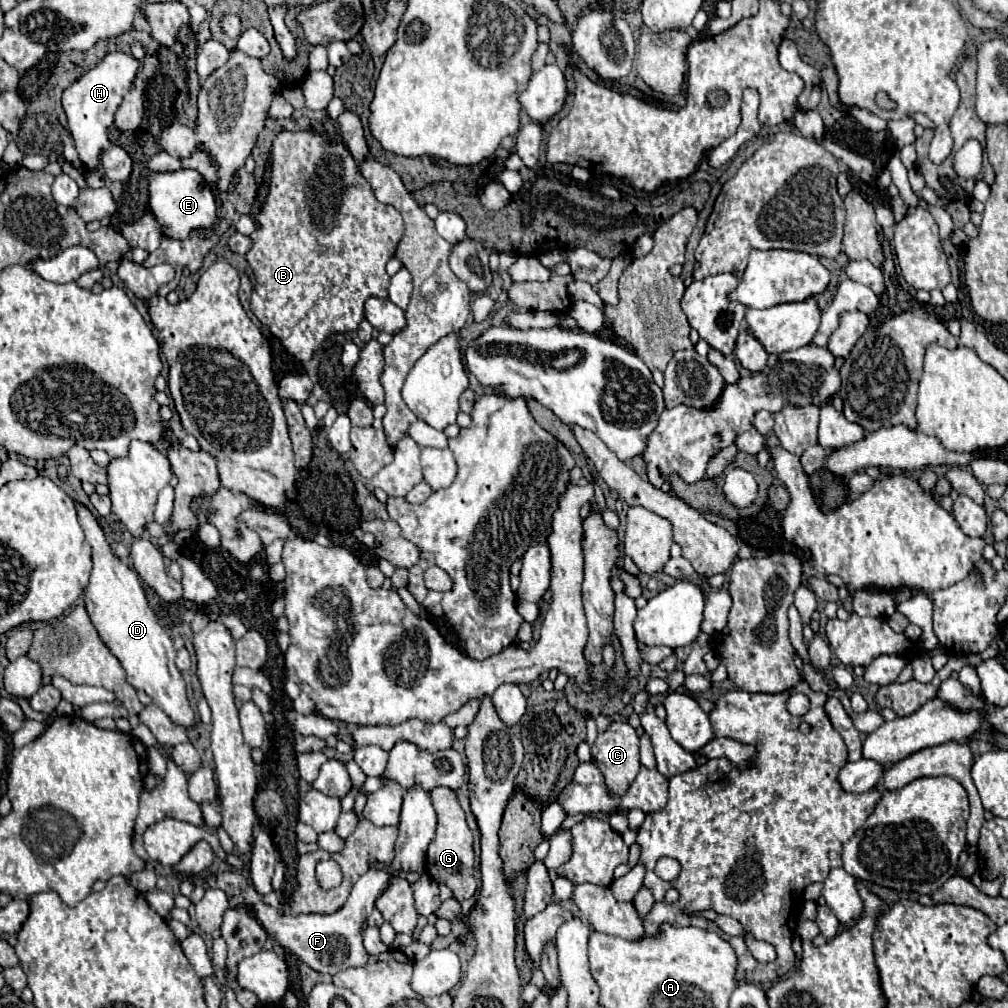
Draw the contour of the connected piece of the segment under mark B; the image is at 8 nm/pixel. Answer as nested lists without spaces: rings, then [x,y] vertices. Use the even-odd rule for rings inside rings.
[[[334,120],[334,132],[314,132],[314,130],[306,130],[306,132],[280,132],[273,140],[271,156],[270,156],[270,192],[266,196],[266,202],[262,206],[262,212],[258,216],[260,226],[250,234],[254,246],[252,250],[246,254],[248,264],[254,272],[256,278],[256,286],[254,286],[254,294],[252,294],[252,302],[250,308],[254,312],[254,316],[266,324],[270,328],[270,332],[282,342],[282,346],[298,360],[298,362],[308,362],[312,358],[312,352],[316,350],[316,346],[320,346],[320,342],[324,342],[324,338],[328,338],[330,334],[336,332],[350,332],[356,330],[360,320],[364,318],[364,302],[370,296],[378,296],[378,298],[388,298],[388,282],[390,276],[386,272],[386,262],[388,258],[394,254],[402,234],[404,234],[404,222],[400,212],[394,206],[382,204],[376,200],[376,196],[372,194],[372,188],[368,184],[368,180],[360,174],[356,160],[352,158],[350,150],[346,148],[344,140],[340,138],[340,124],[338,120]]]

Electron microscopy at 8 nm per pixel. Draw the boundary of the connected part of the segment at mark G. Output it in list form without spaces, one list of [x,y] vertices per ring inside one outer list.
[[[436,788],[430,792],[432,796],[432,804],[436,808],[438,814],[438,826],[436,826],[436,836],[428,846],[426,852],[426,872],[436,880],[446,884],[452,894],[454,900],[458,900],[460,904],[468,898],[472,898],[476,894],[476,878],[474,878],[474,852],[472,852],[472,832],[466,824],[464,818],[464,810],[458,804],[456,792],[450,788]]]

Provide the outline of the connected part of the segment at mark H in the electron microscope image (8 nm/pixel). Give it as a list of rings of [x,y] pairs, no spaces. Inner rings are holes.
[[[108,52],[94,68],[86,70],[74,84],[64,90],[62,106],[68,116],[68,128],[72,132],[80,160],[88,170],[98,166],[98,158],[112,142],[108,140],[108,130],[114,124],[114,112],[120,106],[124,94],[130,90],[134,76],[140,68],[140,60],[126,52]]]

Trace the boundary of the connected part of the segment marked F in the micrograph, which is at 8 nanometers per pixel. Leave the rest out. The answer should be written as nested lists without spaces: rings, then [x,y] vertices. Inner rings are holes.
[[[228,868],[216,874],[182,874],[182,872],[174,872],[178,880],[188,880],[194,886],[202,886],[202,888],[220,888],[226,892],[230,906],[238,908],[238,906],[246,906],[254,918],[262,924],[262,928],[266,930],[266,934],[270,938],[274,938],[276,942],[282,944],[282,948],[290,954],[296,954],[302,962],[306,962],[310,968],[314,968],[316,972],[322,974],[336,974],[340,970],[352,968],[352,966],[362,966],[368,960],[368,952],[362,946],[362,932],[366,928],[366,918],[370,916],[370,912],[374,910],[374,900],[380,896],[380,890],[384,890],[384,886],[388,886],[388,878],[392,874],[384,872],[384,870],[368,870],[352,888],[348,902],[344,904],[342,910],[334,912],[334,914],[280,914],[276,912],[276,908],[268,906],[262,896],[254,890],[252,882],[248,880],[248,876],[244,876],[240,870],[236,868]]]

